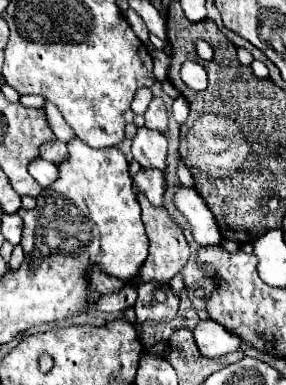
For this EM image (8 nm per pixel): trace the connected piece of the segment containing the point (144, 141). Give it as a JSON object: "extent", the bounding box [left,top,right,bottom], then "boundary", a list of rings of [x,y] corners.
{"extent":[132,127,166,169],"boundary":[[[140,127],[132,139],[132,155],[144,169],[166,169],[166,137],[160,131]]]}

